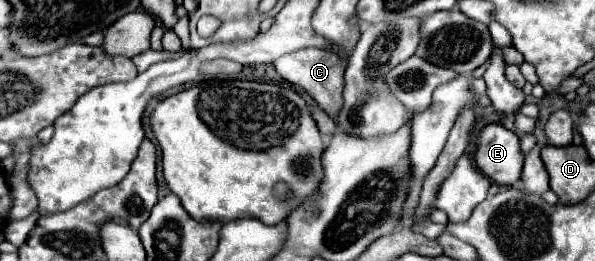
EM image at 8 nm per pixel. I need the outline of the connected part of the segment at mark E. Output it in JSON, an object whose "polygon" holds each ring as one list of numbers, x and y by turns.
{"polygon":[[487,124,481,128,477,134,473,158,477,168,487,178,495,180,495,184,511,186,519,180,519,172,523,168,519,138,501,124]]}

